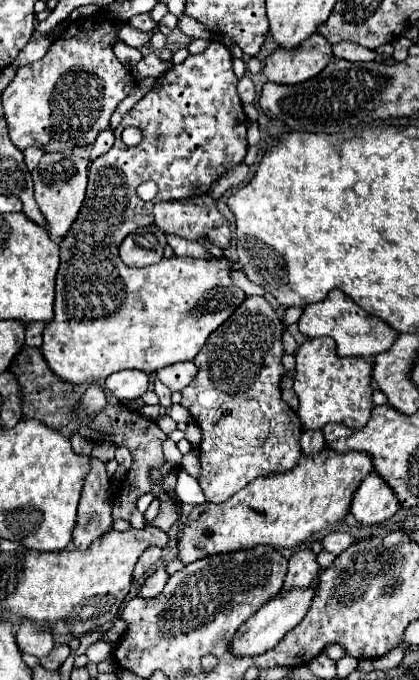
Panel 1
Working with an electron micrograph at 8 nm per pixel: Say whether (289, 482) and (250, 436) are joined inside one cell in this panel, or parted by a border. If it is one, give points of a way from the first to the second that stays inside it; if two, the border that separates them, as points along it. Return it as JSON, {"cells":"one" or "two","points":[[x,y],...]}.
{"cells":"two","points":[[252,481],[258,477],[268,477],[268,475],[284,474],[292,471],[292,469],[296,468],[302,455]]}

